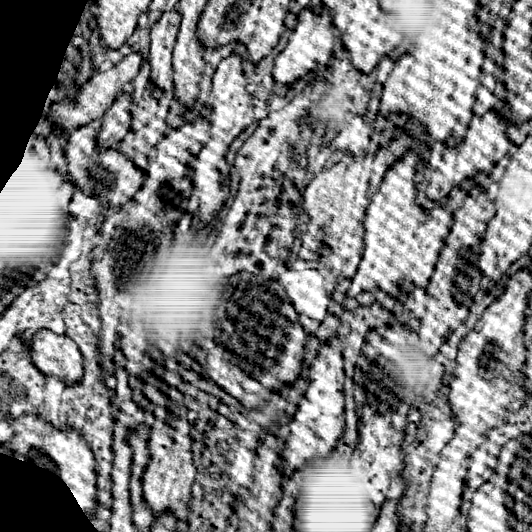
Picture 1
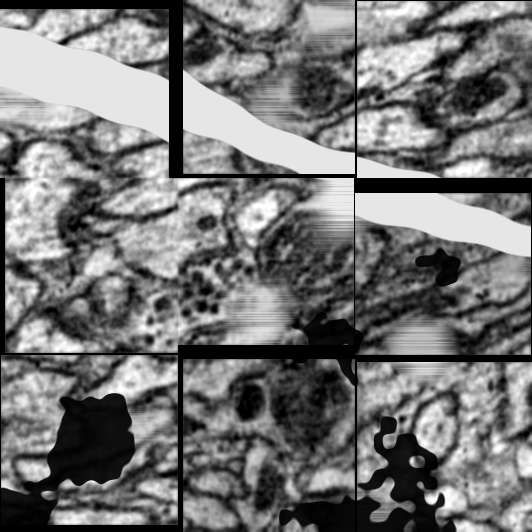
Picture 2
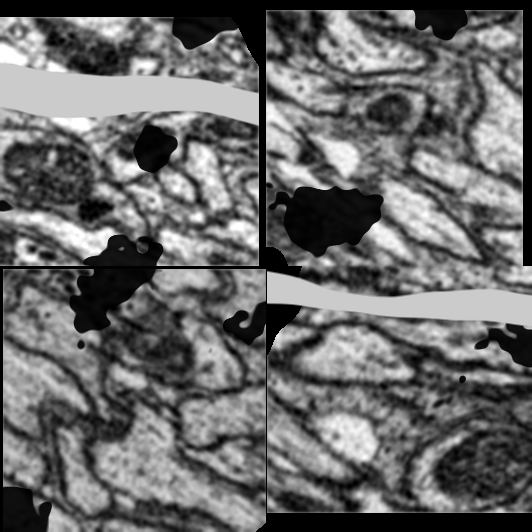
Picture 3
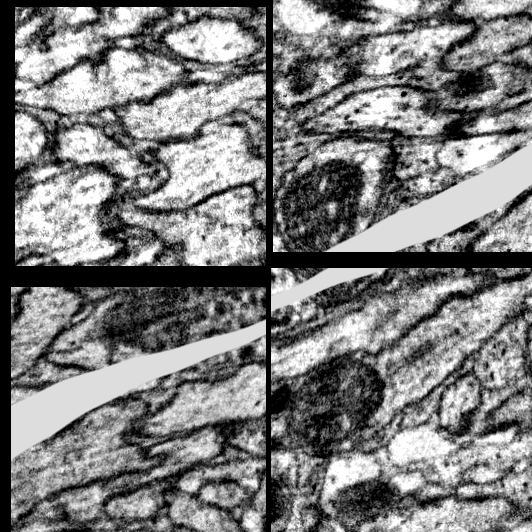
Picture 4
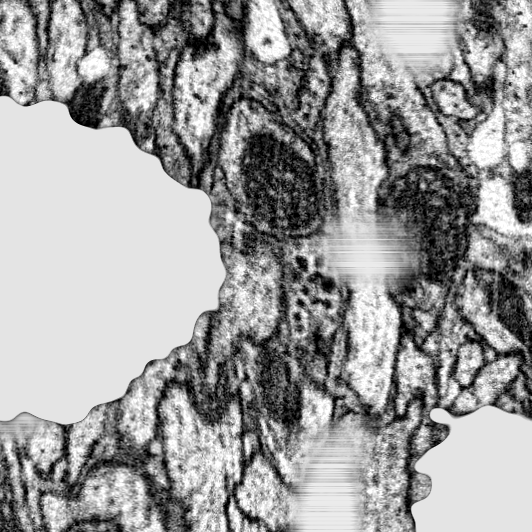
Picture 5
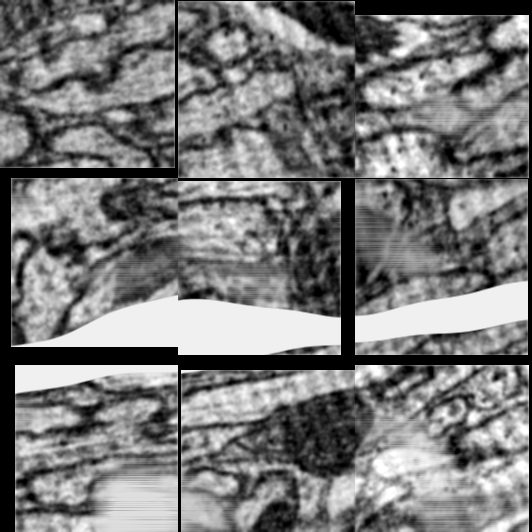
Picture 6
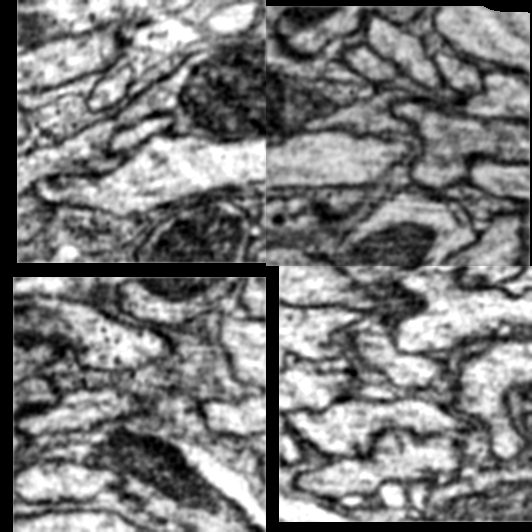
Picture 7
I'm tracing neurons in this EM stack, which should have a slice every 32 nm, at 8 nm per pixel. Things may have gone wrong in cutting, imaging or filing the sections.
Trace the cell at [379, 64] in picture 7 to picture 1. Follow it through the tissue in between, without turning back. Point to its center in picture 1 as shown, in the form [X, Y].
[116, 124]

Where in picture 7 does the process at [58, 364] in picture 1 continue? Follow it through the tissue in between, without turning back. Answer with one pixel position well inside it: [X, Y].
[104, 93]

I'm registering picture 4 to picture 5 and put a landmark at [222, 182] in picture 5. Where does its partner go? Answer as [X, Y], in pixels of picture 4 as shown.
[308, 148]

